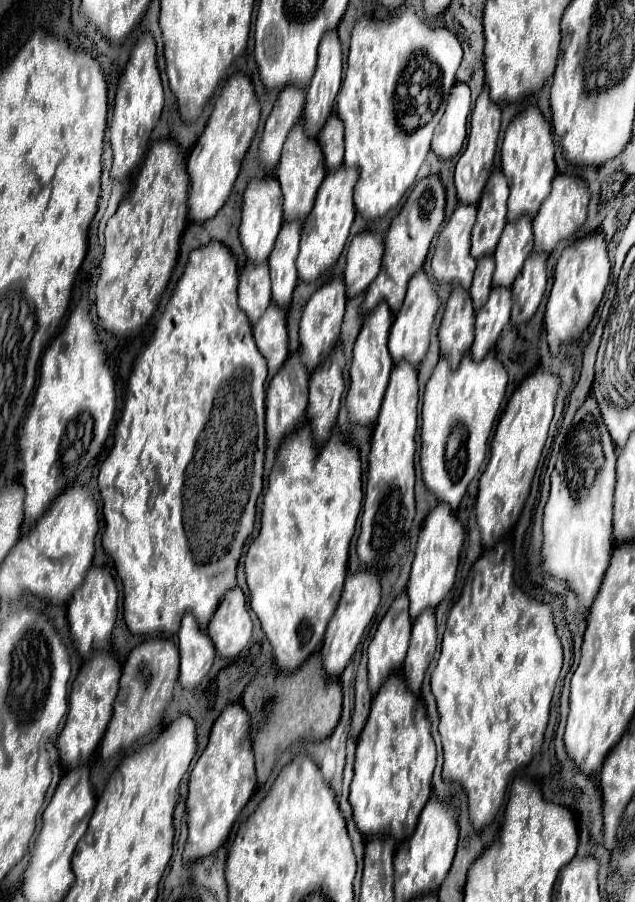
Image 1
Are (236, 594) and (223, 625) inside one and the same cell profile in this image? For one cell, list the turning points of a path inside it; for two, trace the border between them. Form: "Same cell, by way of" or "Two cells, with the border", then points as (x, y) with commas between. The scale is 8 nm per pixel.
Same cell, by way of (227, 629)

